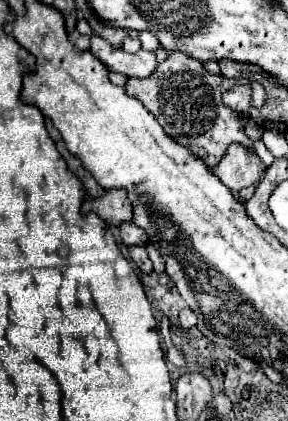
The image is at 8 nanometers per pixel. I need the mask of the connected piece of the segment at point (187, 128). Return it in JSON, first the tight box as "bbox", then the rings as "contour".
{"bbox":[126,52,252,168],"contour":[[[170,52],[170,56],[160,62],[148,78],[128,78],[126,92],[138,98],[156,116],[158,124],[170,138],[190,148],[210,168],[214,168],[232,142],[238,142],[252,150],[252,140],[244,134],[244,126],[238,120],[238,114],[232,108],[224,106],[220,98],[220,92],[232,88],[234,84],[238,84],[238,80],[222,76],[220,82],[220,76],[208,74],[202,62],[182,52]]]}

